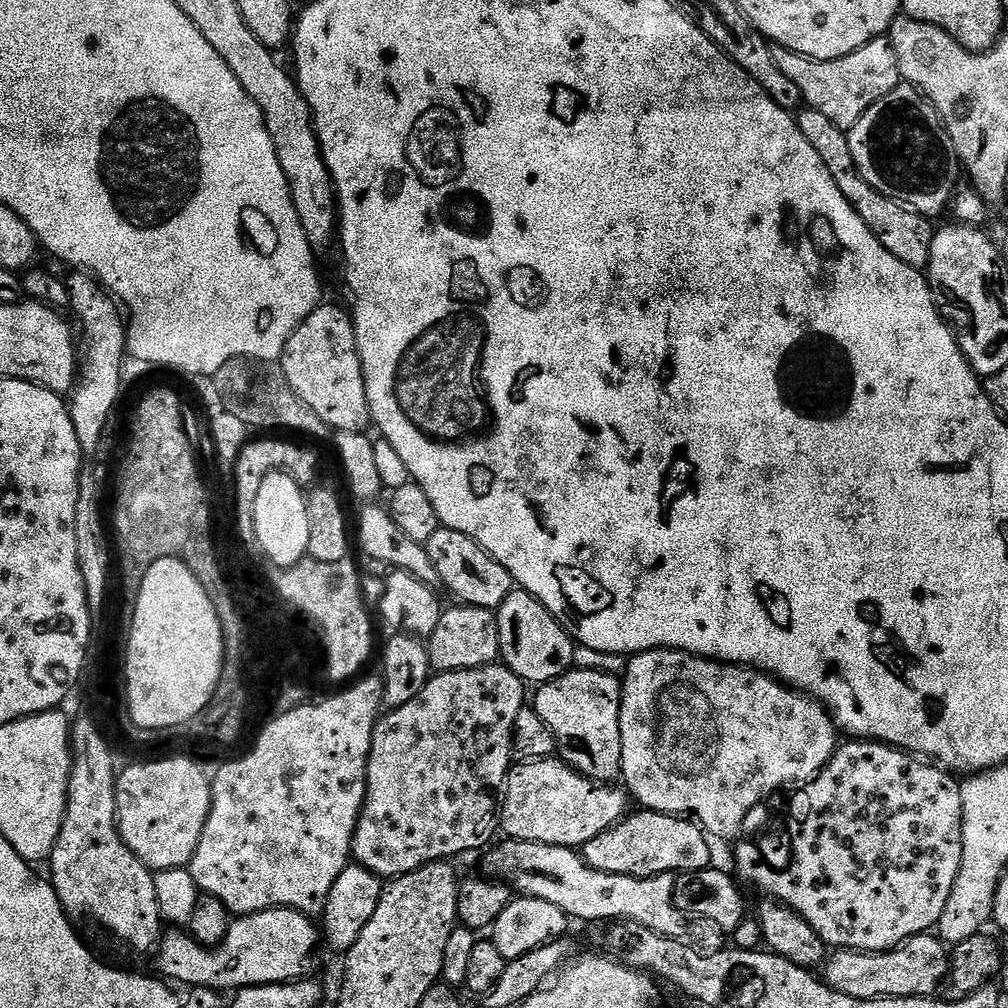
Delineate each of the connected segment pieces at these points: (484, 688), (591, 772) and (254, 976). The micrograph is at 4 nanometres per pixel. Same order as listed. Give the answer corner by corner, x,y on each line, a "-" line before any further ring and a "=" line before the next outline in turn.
500,662
483,664
481,668
470,670
436,672
428,679
424,689
411,702
406,702
406,706
398,706
385,711
377,719
368,759
364,808
360,812
360,821
352,839
352,860
357,865
372,871
379,878
395,878
410,874
427,864
433,864
435,860
451,861
453,859
451,856
456,856
459,852
476,852
484,847
487,849
497,839
495,836
496,832
498,836
498,801
501,799
504,785
508,782
508,773
514,764
512,731
514,730
514,718
518,718
518,710
526,706
524,688
526,689
525,681
520,680
518,674
514,674
=
576,668
535,689
535,710
554,734
559,759
597,784
616,782
622,776
621,687
621,677
=
267,908
233,919
226,938
217,948
202,946
187,931
168,930
172,932
165,931
158,945
159,975
188,984
189,989
214,988
221,994
263,984
299,981
309,975
308,968
315,966
316,947
322,944
317,925
315,928
312,924
315,923
297,908

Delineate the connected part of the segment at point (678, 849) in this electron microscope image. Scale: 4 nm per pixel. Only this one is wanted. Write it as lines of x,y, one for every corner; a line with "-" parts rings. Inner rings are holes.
636,810
636,813
625,815
624,819
615,828
608,828
598,838
586,842
582,846
582,855
590,867
594,870
602,870
606,874
622,874
634,878
650,878
658,874
683,874
697,872
709,867
713,863
712,848
709,837
703,828
691,819
683,816
671,816
665,812
650,812

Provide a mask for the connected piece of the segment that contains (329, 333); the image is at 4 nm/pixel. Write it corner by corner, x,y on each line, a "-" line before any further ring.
321,303
319,308
312,311
310,318
303,320
298,330
290,334
278,363
294,394
298,394
298,398
302,398
302,402
306,402
306,406
310,406
310,410
314,410
314,414
318,414
318,418
322,418
329,429
336,432
364,432
372,424
372,411
366,398
366,382
362,374
354,325
351,315
345,309
343,312
336,304

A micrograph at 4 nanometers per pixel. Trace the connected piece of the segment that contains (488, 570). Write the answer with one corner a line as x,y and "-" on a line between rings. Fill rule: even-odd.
442,526
428,539
426,547
430,562
434,562
434,567
438,570
441,585
445,589
448,587
460,604
495,610
514,591
514,581
506,566
502,566
502,562
498,562
466,534

